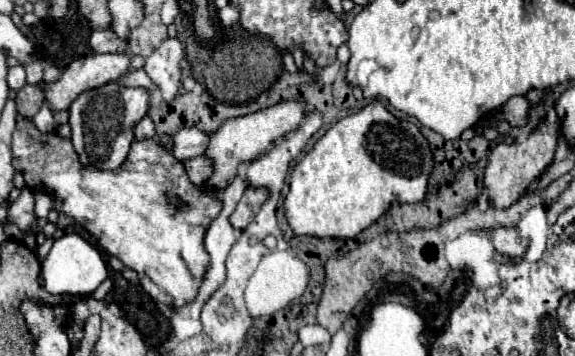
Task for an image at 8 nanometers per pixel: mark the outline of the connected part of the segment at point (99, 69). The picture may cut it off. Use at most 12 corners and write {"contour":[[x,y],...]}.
{"contour":[[93,54],[71,62],[45,82],[53,112],[85,90],[117,80],[127,54]]}

